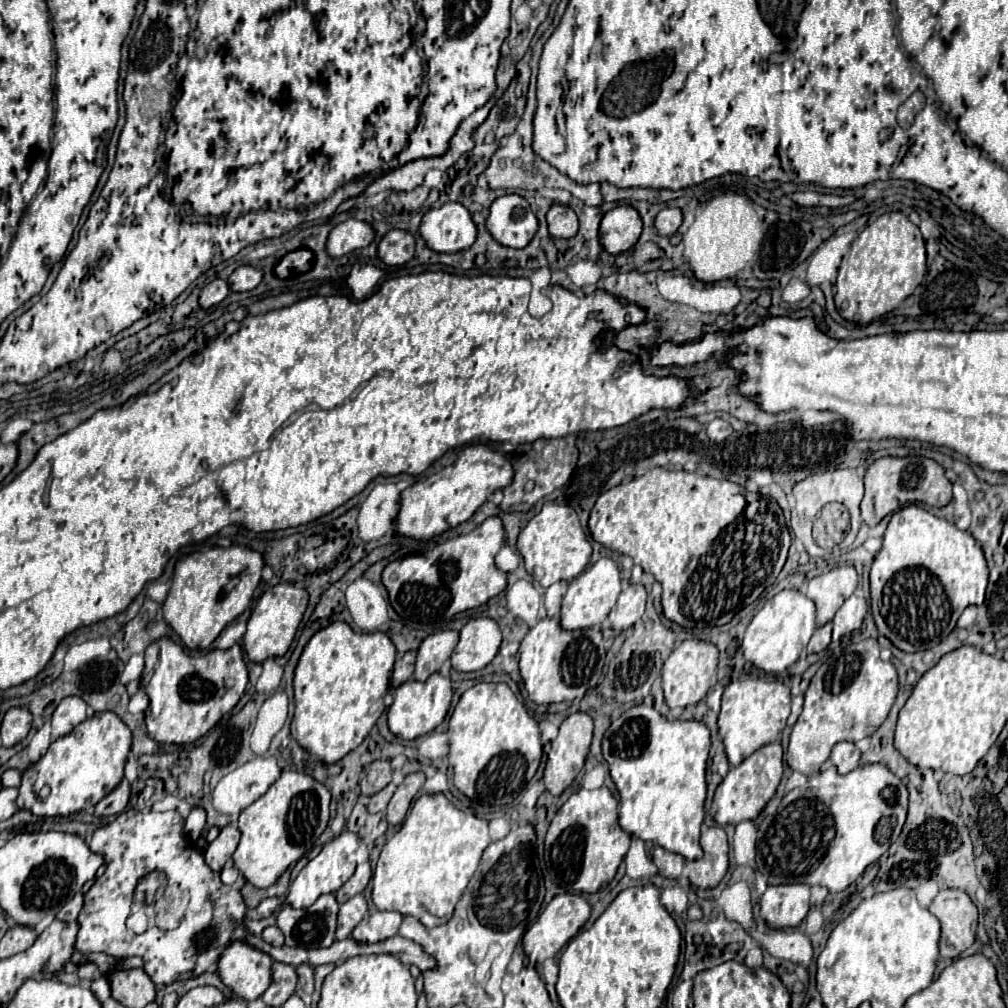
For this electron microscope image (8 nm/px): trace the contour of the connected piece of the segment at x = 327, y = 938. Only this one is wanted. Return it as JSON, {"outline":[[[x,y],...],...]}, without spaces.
{"outline":[[[333,894],[319,896],[319,900],[303,910],[295,910],[291,906],[285,906],[277,914],[277,928],[285,934],[285,946],[297,946],[297,948],[329,948],[335,942],[335,928],[337,928],[337,910],[339,904]]]}

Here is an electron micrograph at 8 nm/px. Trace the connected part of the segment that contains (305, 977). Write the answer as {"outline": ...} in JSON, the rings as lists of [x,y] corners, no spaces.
{"outline":[[[301,964],[297,968],[297,974],[299,974],[299,988],[311,994],[313,992],[313,968],[307,964]]]}

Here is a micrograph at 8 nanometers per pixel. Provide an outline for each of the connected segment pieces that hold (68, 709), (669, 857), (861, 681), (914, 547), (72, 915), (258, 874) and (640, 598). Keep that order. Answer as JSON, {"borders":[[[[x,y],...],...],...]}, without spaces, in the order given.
{"borders":[[[[69,696],[59,702],[59,706],[53,712],[51,718],[51,740],[57,740],[61,736],[67,736],[77,724],[81,724],[87,718],[87,704],[77,698]]],[[[655,846],[653,848],[653,862],[659,870],[661,876],[665,878],[679,878],[683,874],[683,868],[685,868],[685,858],[675,854],[675,852],[669,852],[661,846]]],[[[869,638],[847,646],[839,658],[831,656],[821,664],[805,692],[803,712],[791,732],[785,758],[793,770],[805,776],[819,772],[837,742],[857,742],[871,736],[883,724],[897,698],[899,684],[895,666],[891,662],[883,662],[879,652],[881,648],[877,640]]],[[[909,504],[897,510],[887,526],[883,548],[871,568],[871,612],[879,634],[889,638],[903,652],[929,650],[943,642],[955,628],[957,618],[967,606],[979,606],[985,600],[989,570],[981,546],[969,532],[961,532],[953,522],[937,518],[921,506]]],[[[79,892],[57,912],[57,920],[73,922],[73,920],[77,920],[77,914],[81,912],[81,908],[83,908],[83,894]]],[[[283,772],[269,790],[239,816],[241,842],[233,854],[235,868],[257,888],[273,886],[283,872],[307,854],[329,820],[329,790],[303,772]]],[[[629,584],[621,592],[615,608],[609,614],[611,628],[615,632],[631,628],[643,616],[643,612],[645,612],[645,600],[647,600],[645,588],[641,584]]]]}

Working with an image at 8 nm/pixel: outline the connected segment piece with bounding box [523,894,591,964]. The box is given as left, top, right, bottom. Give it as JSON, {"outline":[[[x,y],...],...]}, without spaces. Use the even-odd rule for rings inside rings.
{"outline":[[[559,894],[555,896],[547,908],[539,914],[535,924],[525,932],[523,936],[523,948],[531,964],[543,964],[547,958],[555,958],[561,948],[583,928],[583,924],[589,920],[591,906],[585,902],[585,898],[577,894]]]}

